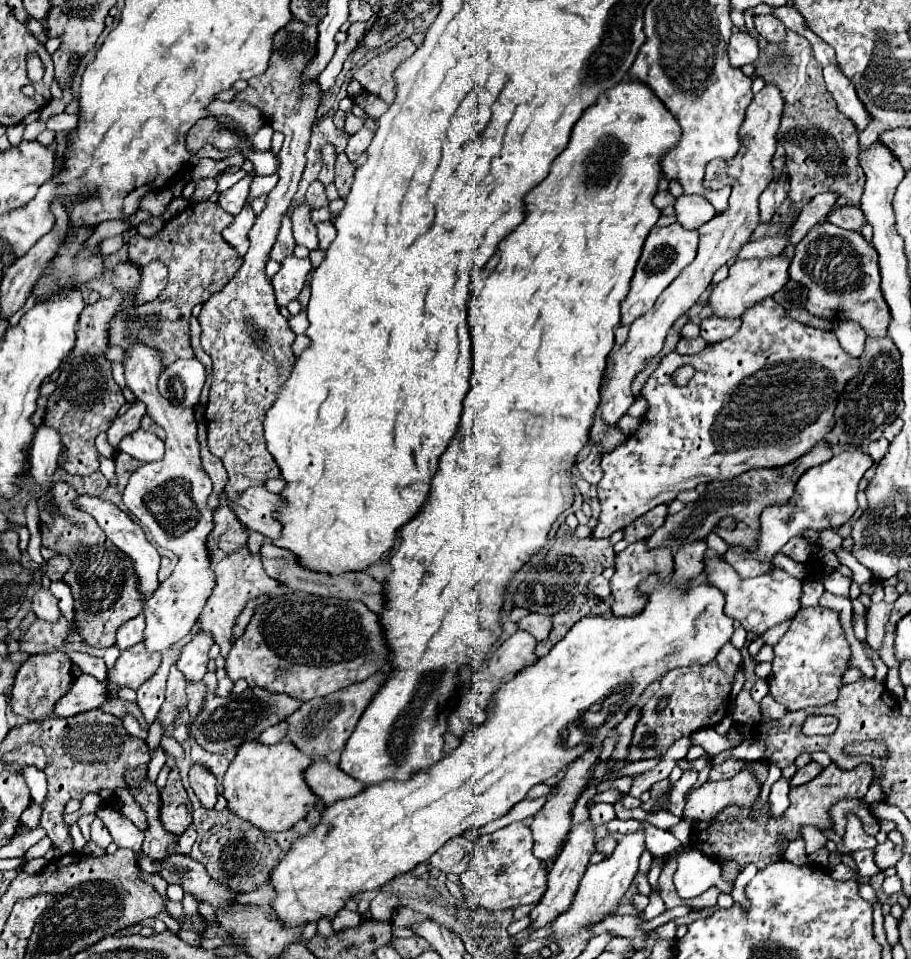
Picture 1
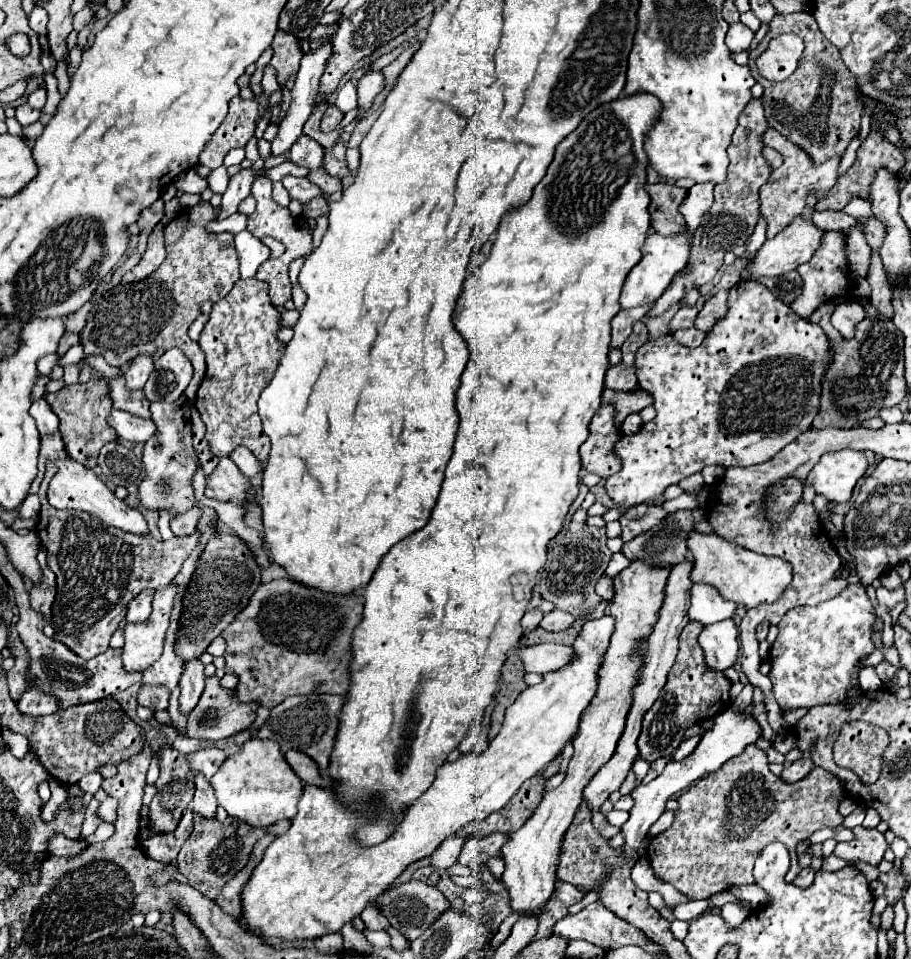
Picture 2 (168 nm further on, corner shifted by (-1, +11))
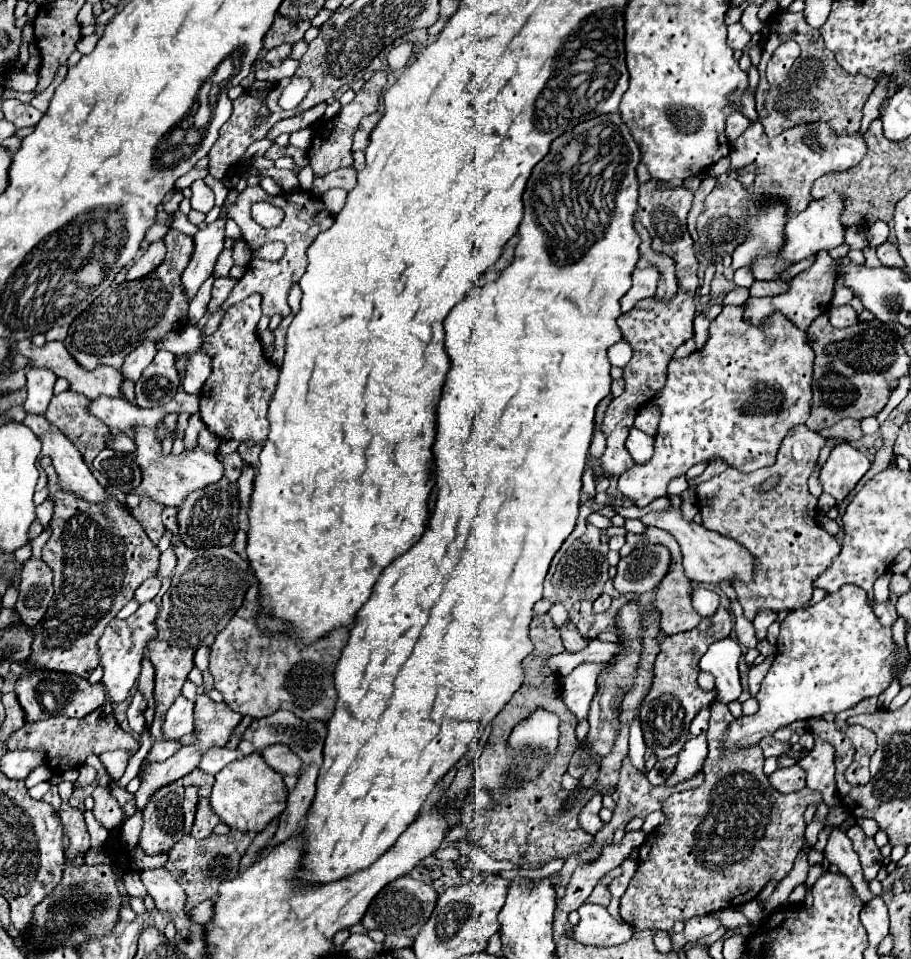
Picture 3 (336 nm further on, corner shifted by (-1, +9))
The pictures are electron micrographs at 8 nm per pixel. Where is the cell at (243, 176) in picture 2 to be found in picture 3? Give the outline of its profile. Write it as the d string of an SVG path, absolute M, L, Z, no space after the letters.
M230 188L226 202L222 206L222 214L214 224L208 224L204 230L198 230L194 236L194 254L190 258L190 264L186 266L182 274L182 286L188 294L188 298L194 298L198 288L206 278L210 278L216 258L224 248L224 226L228 220L228 210L234 206L234 198L238 198L238 190Z

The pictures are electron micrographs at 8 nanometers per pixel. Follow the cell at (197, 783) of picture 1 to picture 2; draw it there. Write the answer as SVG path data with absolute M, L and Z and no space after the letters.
M198 772L196 774L196 794L192 798L192 812L198 814L200 818L206 818L206 820L212 820L216 818L216 798L214 798L214 792L210 790L210 782Z

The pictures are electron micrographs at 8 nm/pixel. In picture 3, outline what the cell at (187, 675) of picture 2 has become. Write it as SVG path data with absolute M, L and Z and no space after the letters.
M184 694L176 698L176 702L170 706L164 722L164 736L174 740L184 734L192 734L192 712L194 712L194 702L190 702Z

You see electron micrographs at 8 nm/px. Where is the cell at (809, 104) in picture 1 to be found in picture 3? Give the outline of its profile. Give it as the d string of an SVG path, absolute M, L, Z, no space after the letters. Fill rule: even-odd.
M776 12L772 16L770 36L762 50L758 71L760 79L756 88L756 110L768 136L778 136L786 128L808 124L808 122L826 122L836 136L856 134L862 120L862 106L876 86L876 82L866 76L846 74L846 70L834 60L834 54L824 46L820 30L812 28L804 20L804 14L792 14L792 12L780 12L780 14ZM792 38L802 46L804 56L812 56L812 80L800 80L800 90L796 92L794 100L778 100L782 92L778 90L778 86L768 84L765 69L774 50Z

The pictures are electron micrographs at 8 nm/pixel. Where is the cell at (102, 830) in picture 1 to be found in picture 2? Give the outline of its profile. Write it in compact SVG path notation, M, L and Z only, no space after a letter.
M90 800L90 802L86 804L80 838L88 838L88 836L98 828L98 824L102 824L102 820L96 816L96 808L98 808L98 802L96 802L96 800Z

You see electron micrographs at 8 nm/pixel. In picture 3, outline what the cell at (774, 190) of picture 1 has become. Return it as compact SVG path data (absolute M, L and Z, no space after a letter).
M738 268L738 270L734 272L734 284L750 288L752 282L754 282L754 274L750 272L750 268Z

